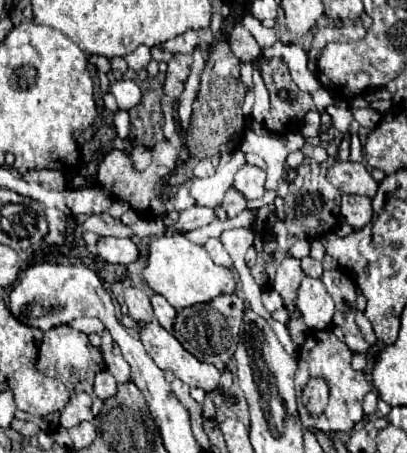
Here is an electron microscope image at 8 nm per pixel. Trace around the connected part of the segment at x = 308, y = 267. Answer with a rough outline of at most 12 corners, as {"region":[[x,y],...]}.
{"region":[[310,257],[300,259],[308,277],[322,275],[322,263]]}

